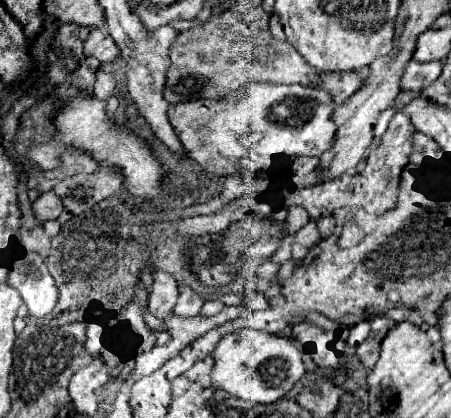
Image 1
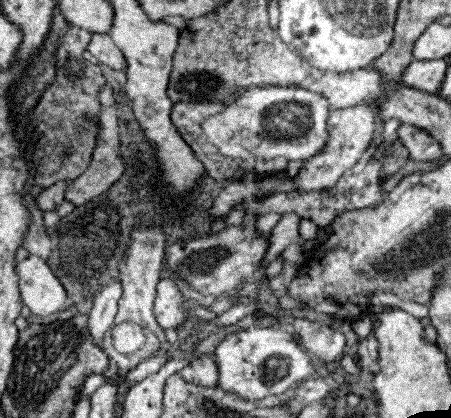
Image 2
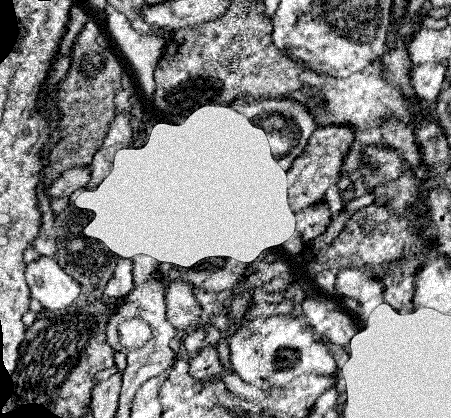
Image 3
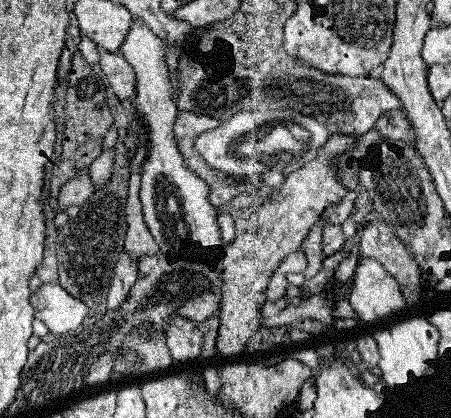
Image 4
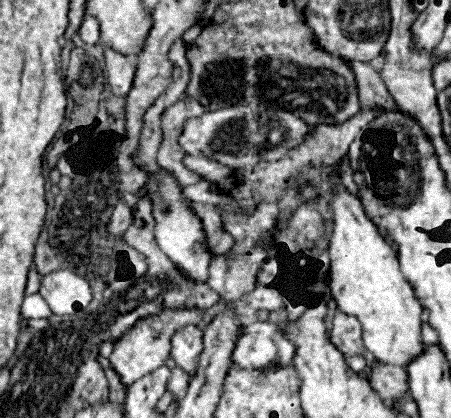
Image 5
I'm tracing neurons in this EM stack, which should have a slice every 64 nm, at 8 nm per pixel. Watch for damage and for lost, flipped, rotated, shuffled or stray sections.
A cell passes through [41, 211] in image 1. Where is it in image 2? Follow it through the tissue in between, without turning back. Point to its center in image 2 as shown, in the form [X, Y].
[52, 198]

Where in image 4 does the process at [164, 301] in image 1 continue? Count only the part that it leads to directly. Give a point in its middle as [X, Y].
[184, 342]

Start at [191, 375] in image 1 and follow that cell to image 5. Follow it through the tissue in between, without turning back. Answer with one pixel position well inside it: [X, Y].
[177, 385]

